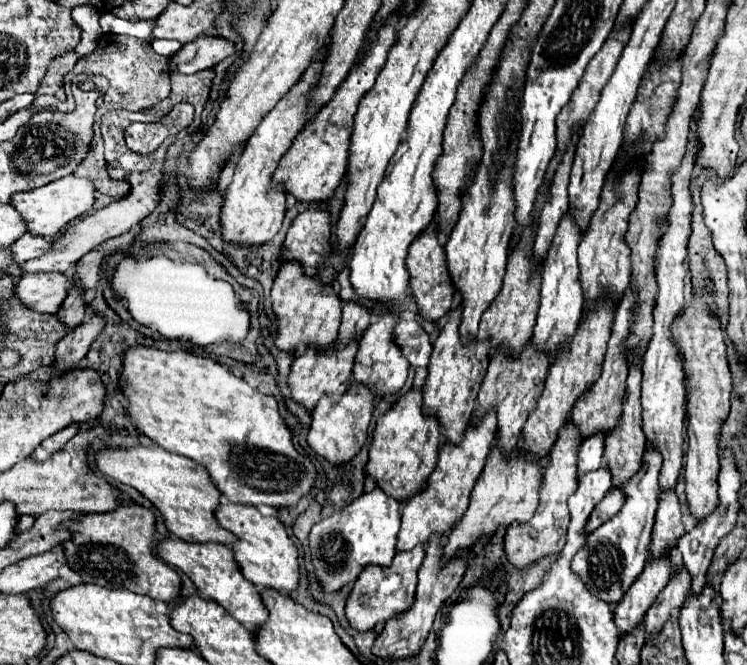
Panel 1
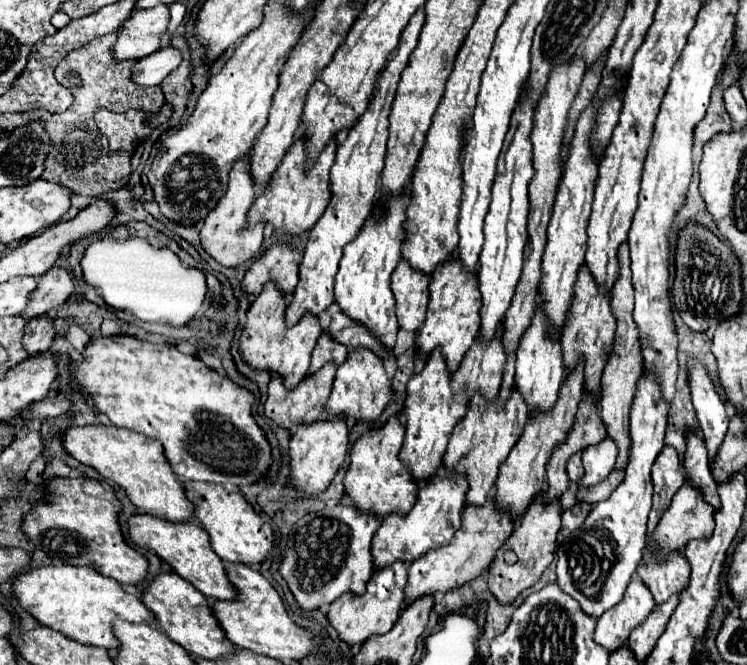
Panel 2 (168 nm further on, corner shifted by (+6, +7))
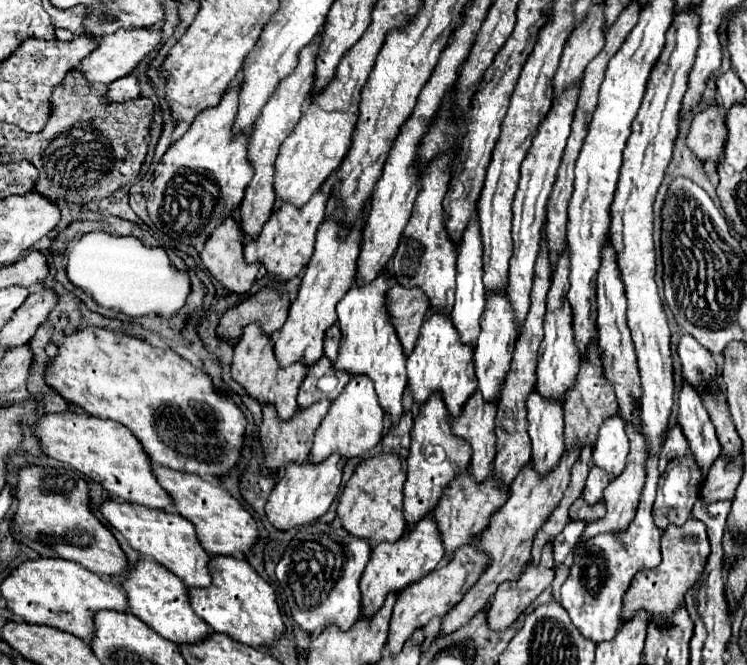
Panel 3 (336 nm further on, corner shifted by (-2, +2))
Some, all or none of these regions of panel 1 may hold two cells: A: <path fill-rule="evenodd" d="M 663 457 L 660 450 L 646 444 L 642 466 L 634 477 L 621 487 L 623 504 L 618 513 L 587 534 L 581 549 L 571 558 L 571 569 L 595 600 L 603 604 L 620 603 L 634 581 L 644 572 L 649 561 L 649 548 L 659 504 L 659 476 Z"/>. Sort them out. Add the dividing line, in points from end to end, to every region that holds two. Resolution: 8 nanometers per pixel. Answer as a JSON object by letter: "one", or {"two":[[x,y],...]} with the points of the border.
{"A":"one"}

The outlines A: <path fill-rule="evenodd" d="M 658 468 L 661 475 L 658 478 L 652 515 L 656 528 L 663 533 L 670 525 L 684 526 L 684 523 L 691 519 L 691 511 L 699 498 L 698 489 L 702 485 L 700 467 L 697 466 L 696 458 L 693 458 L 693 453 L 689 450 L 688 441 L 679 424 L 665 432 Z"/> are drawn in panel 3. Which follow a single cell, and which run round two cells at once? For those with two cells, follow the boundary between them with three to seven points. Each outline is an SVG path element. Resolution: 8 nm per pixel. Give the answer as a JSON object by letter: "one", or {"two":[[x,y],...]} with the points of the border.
{"A":{"two":[[688,449],[681,456],[673,458],[662,471]]}}

